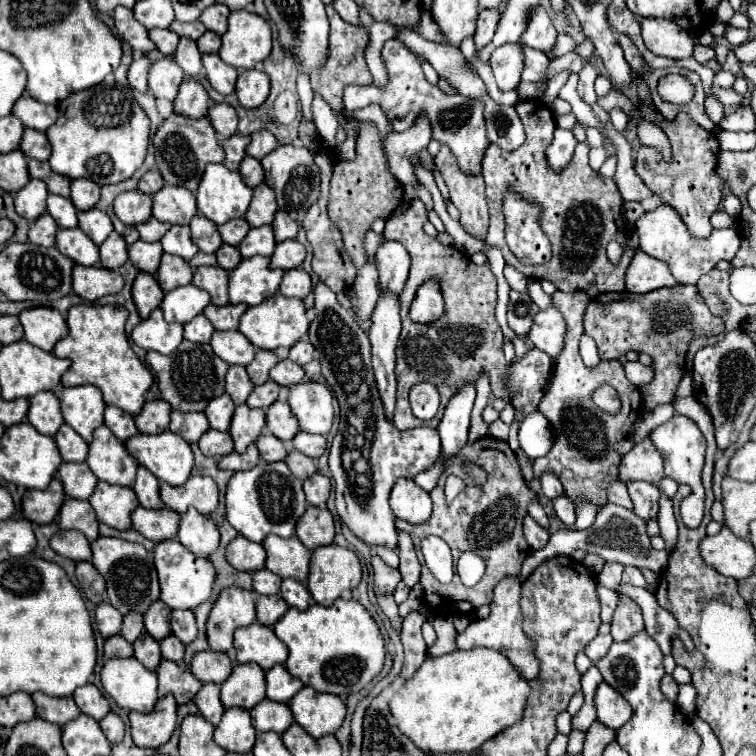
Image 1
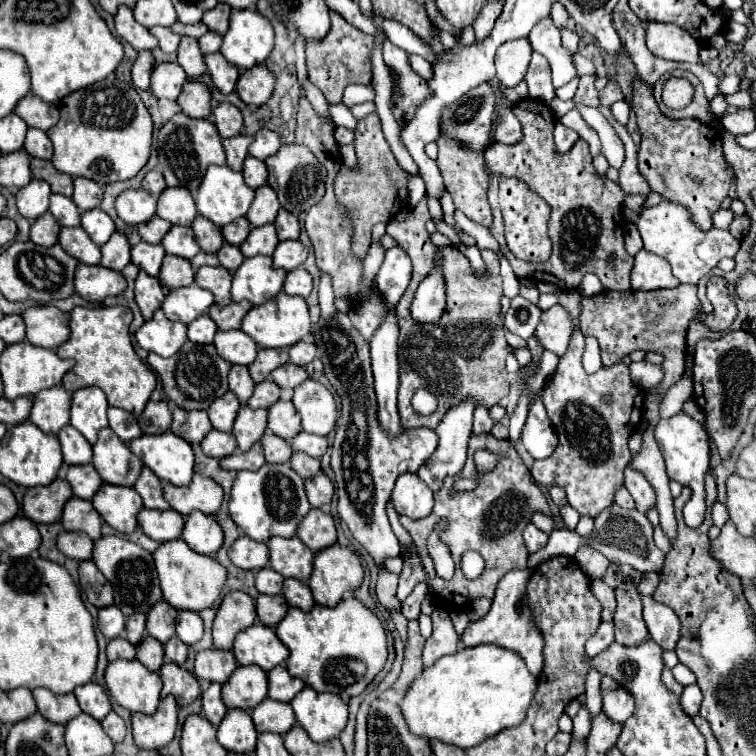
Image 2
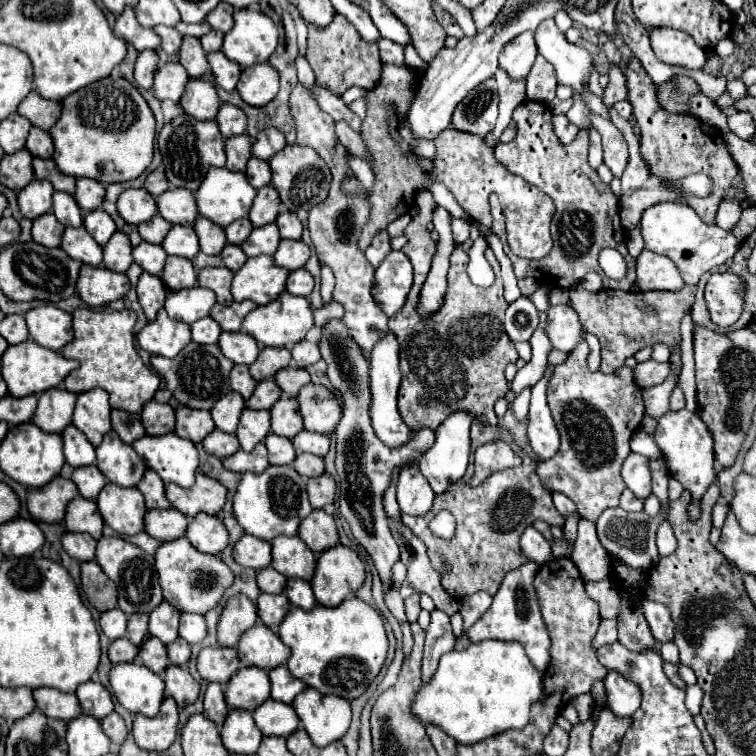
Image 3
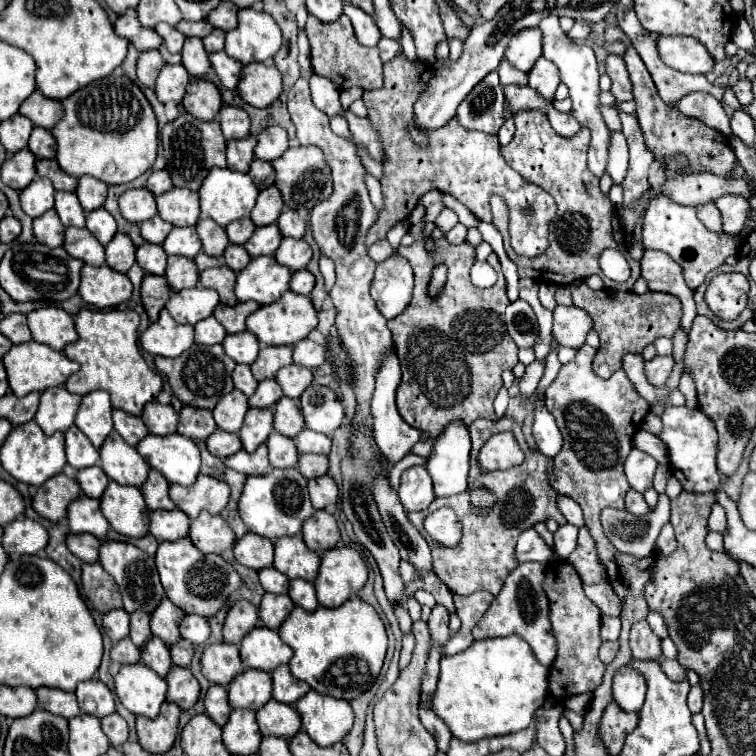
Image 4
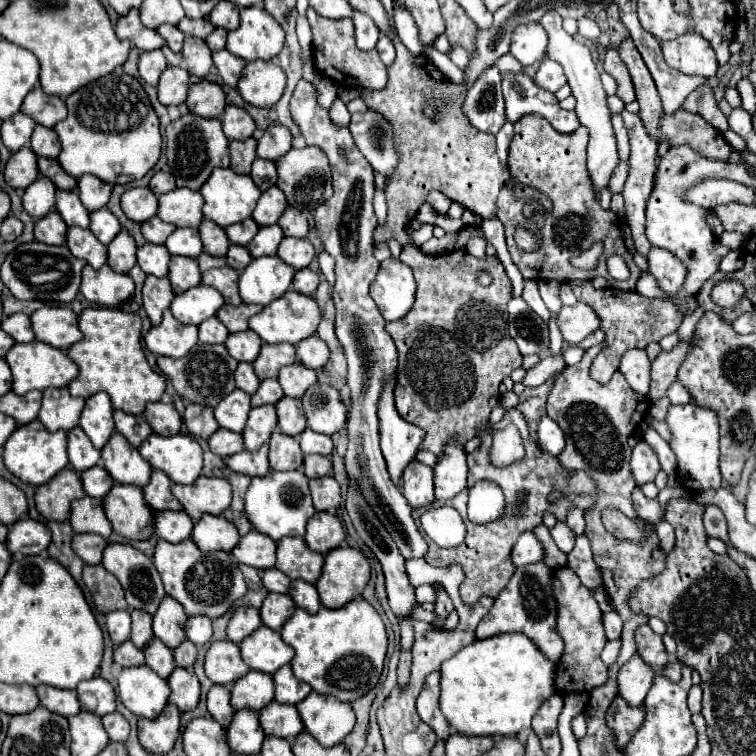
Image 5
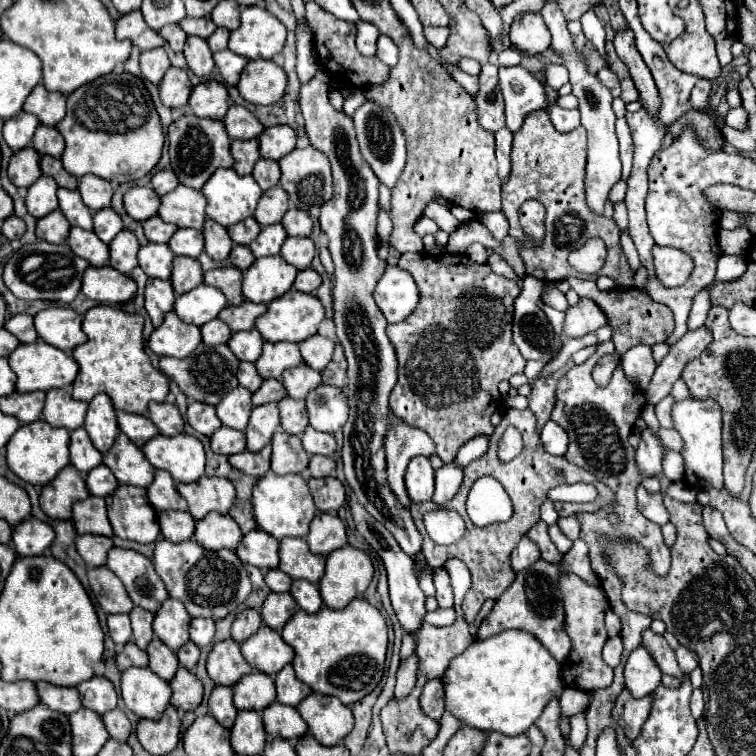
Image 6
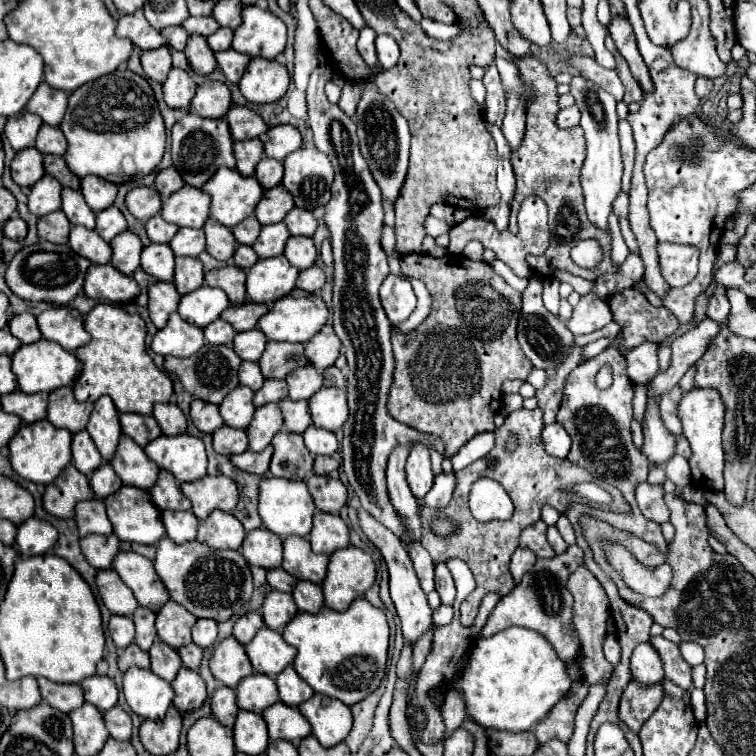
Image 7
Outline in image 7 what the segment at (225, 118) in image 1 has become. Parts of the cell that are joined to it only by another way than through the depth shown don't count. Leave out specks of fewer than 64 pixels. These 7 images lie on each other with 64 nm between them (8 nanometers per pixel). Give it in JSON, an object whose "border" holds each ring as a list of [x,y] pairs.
{"border":[[[232,106],[226,114],[226,122],[230,124],[230,134],[234,140],[258,138],[268,130],[266,122],[246,106]]]}

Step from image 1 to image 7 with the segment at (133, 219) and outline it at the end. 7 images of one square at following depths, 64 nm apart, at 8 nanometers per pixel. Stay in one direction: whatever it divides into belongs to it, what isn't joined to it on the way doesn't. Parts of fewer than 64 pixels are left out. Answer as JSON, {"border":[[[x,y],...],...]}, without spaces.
{"border":[[[138,186],[126,194],[126,208],[130,210],[130,214],[134,218],[138,218],[140,222],[146,222],[148,218],[152,218],[154,214],[160,212],[162,200],[160,200],[160,194],[156,188]]]}

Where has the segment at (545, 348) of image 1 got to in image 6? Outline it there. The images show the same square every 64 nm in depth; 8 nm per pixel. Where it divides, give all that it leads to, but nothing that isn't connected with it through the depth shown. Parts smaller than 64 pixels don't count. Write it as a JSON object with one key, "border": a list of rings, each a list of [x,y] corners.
{"border":[[[580,298],[576,306],[570,306],[564,318],[564,334],[568,338],[580,338],[590,332],[596,332],[600,326],[606,324],[606,316],[596,304],[588,298]]]}

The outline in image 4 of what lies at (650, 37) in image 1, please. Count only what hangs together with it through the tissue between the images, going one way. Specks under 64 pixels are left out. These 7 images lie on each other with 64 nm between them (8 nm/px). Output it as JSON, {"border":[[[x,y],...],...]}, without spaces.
{"border":[[[658,36],[656,48],[664,64],[688,74],[706,74],[714,66],[712,54],[692,36]]]}

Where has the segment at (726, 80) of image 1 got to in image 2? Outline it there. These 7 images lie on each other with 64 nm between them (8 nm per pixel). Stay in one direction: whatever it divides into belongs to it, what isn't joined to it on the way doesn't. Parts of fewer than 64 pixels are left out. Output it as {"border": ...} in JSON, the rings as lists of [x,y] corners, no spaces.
{"border":[[[724,74],[720,78],[720,92],[722,94],[734,94],[740,90],[738,84],[740,84],[740,78],[736,74]]]}

